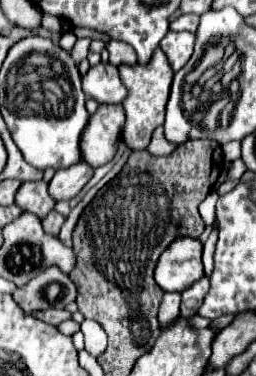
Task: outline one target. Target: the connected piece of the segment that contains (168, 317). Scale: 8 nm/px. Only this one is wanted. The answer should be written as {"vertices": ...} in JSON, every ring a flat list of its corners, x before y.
{"vertices":[[165,294,163,302,159,306,159,322,161,326,167,326,179,316,179,304,181,304,181,294]]}

